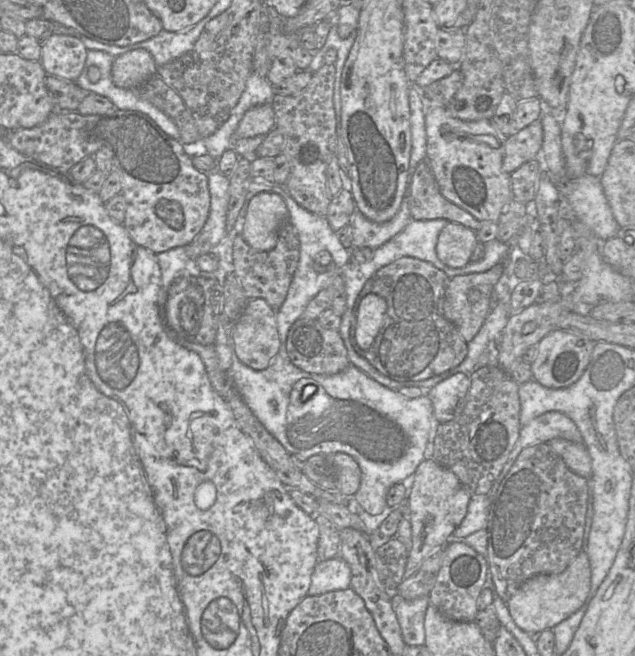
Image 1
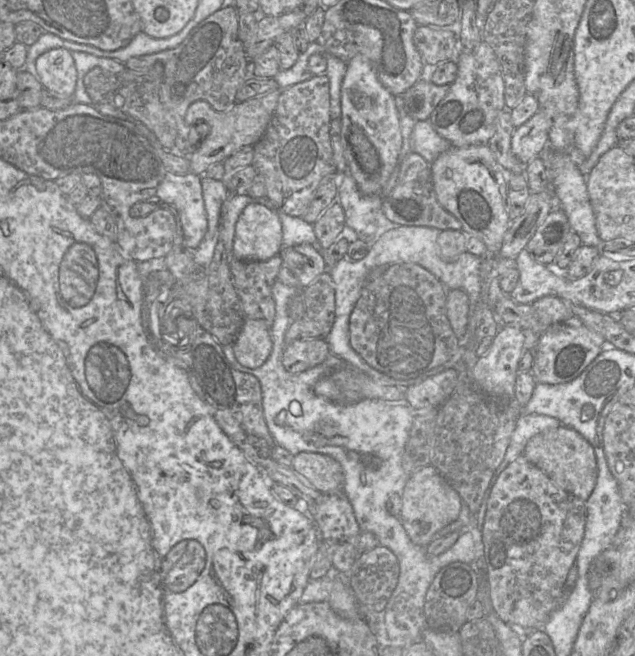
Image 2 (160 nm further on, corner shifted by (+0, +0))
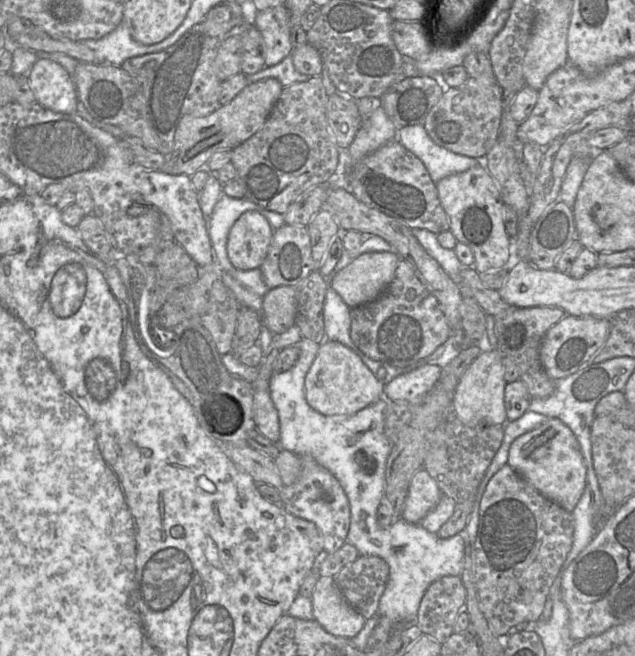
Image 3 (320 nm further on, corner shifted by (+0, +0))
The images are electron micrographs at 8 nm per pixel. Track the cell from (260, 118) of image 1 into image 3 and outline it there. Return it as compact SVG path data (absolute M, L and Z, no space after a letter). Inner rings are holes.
M265 78L247 85L232 101L208 116L184 116L176 127L174 146L160 171L172 175L192 176L205 167L213 153L233 149L254 135L264 124L283 86L275 78Z

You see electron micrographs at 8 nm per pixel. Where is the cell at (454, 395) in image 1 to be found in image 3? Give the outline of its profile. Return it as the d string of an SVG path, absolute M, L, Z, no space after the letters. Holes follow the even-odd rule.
M425 365L400 375L384 386L387 401L415 401L424 396L441 376L438 365Z

